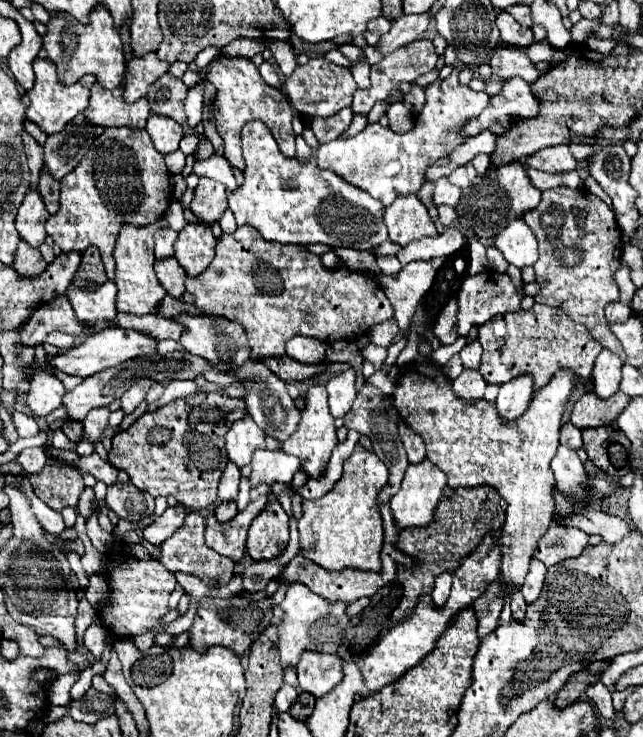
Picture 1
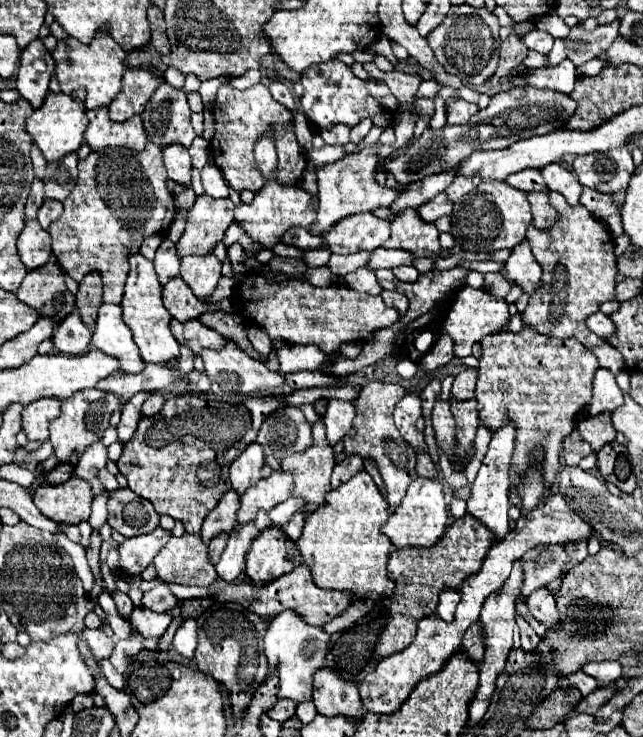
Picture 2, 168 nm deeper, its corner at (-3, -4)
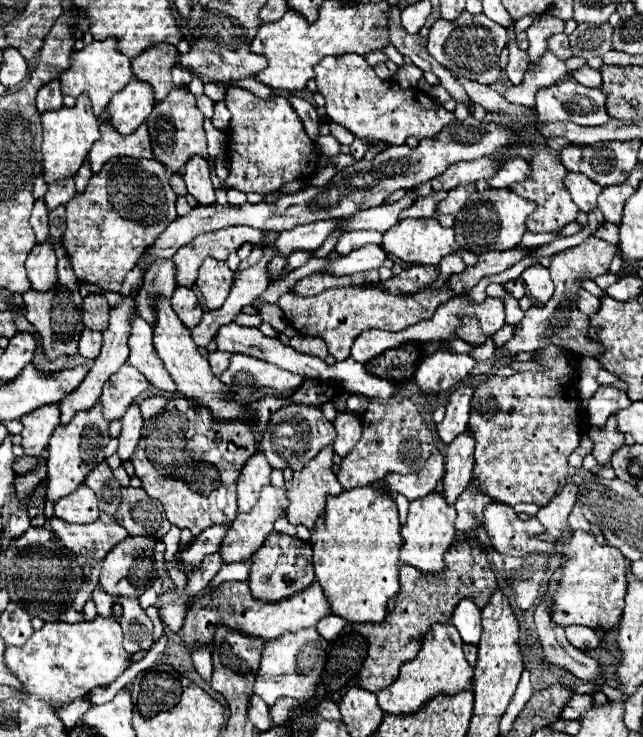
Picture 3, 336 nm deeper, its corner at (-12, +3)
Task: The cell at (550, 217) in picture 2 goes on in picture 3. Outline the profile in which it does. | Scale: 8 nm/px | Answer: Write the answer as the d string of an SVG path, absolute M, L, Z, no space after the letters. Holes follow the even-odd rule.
M538 151L530 157L530 165L532 165L532 175L522 181L522 183L514 183L510 185L512 191L516 191L520 197L536 201L536 211L528 215L526 227L530 233L552 233L562 229L564 225L572 223L576 219L578 207L576 203L570 199L568 189L564 187L564 177L566 177L566 167L560 163L560 159L556 157L556 153L552 151Z

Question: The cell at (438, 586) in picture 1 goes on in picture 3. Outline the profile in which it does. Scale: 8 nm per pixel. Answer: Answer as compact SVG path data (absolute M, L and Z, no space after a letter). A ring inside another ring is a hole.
M462 599L460 605L456 605L456 611L452 613L452 625L458 629L464 643L476 645L482 635L482 623L480 623L480 609L472 599Z

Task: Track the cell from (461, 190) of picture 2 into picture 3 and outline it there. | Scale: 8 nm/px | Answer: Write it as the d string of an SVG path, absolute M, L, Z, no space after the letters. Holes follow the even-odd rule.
M470 183L470 185L460 185L460 187L448 191L446 201L440 201L440 205L438 205L438 213L456 213L456 211L460 211L474 189L476 189L476 185Z

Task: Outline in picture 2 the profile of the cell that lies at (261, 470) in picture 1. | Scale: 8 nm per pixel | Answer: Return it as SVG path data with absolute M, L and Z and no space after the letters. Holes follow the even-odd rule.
M273 472L269 478L263 478L247 494L243 494L243 506L237 512L237 528L253 522L259 510L271 510L273 506L285 502L291 496L291 476L287 472Z

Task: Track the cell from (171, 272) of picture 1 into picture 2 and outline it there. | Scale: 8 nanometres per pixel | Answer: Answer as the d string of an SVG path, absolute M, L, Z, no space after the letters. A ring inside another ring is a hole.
M173 278L171 282L167 282L167 286L163 286L163 306L169 310L169 314L177 320L177 322L187 322L193 318L199 318L205 312L233 312L235 306L233 302L221 300L215 304L207 304L207 302L199 302L195 298L195 294L191 294L191 288L183 282L183 278Z

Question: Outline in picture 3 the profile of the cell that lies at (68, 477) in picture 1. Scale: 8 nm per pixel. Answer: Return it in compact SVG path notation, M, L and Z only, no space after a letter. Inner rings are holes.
M82 483L72 495L54 503L54 513L68 523L92 523L98 519L96 495L92 495L92 489Z

